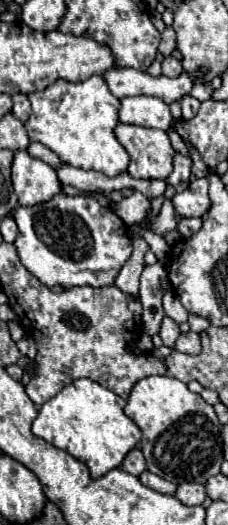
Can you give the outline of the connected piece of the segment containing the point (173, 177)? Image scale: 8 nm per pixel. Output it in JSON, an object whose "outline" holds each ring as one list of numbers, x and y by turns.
{"outline":[[176,153,174,155,174,171,166,179,166,183,172,185,172,187,178,187,180,183,186,183,190,179,190,167,192,167,192,159]]}

